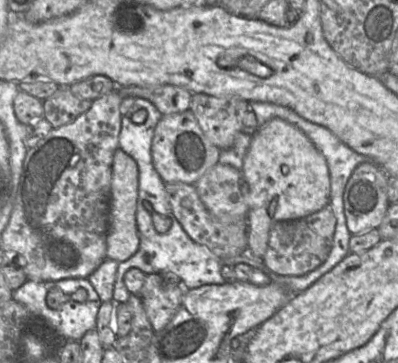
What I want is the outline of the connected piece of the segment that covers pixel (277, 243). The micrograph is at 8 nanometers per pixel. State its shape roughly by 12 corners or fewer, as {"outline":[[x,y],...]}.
{"outline":[[329,203],[306,217],[276,222],[264,269],[302,276],[332,248]]}

